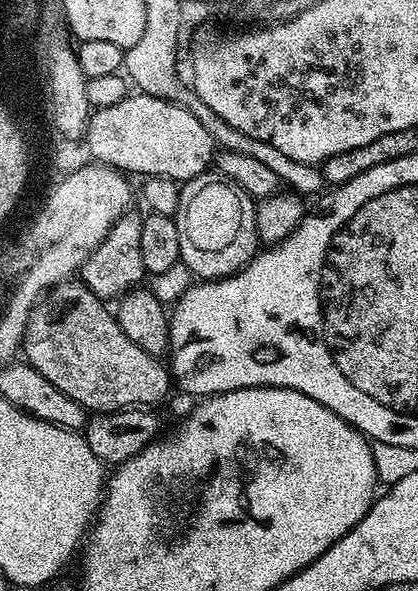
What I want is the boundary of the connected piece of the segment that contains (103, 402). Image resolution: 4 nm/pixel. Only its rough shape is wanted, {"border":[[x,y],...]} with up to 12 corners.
{"border":[[79,278],[36,304],[21,352],[91,414],[156,406],[168,365]]}

